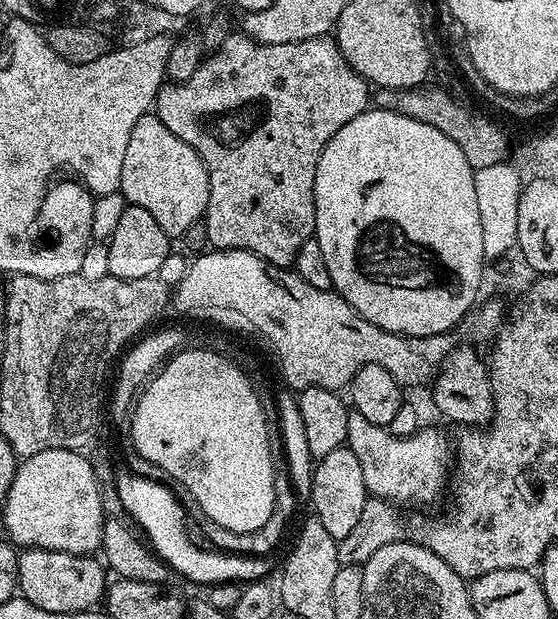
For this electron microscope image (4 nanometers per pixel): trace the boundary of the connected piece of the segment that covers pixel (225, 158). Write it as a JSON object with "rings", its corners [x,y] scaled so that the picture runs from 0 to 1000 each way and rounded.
{"rings":[[[434,57],[407,58],[403,69],[396,69],[387,86],[366,90],[364,100],[357,103],[353,115],[346,115],[346,121],[339,121],[339,128],[294,136],[278,157],[274,171],[289,199],[296,199],[296,205],[303,205],[303,212],[310,212],[317,225],[339,231],[339,237],[346,237],[346,244],[353,244],[353,250],[367,263],[375,283],[375,328],[367,365],[371,363],[371,383],[380,389],[376,394],[389,402],[437,402],[482,425],[509,431],[527,430],[532,405],[539,405],[539,393],[559,388],[565,373],[565,284],[575,244],[582,244],[590,225],[597,225],[597,218],[604,218],[604,212],[611,212],[611,205],[618,205],[625,192],[640,192],[640,186],[658,181],[659,174],[661,132],[640,121],[633,108],[625,108],[618,89],[611,89],[606,73],[591,58],[520,66],[502,73],[470,73],[452,60]]]}

